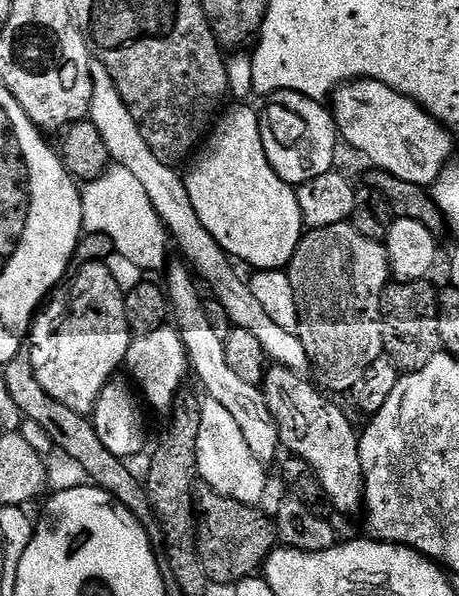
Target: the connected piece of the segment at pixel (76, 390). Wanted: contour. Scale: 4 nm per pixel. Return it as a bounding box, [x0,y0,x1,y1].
[29,264,133,417]

